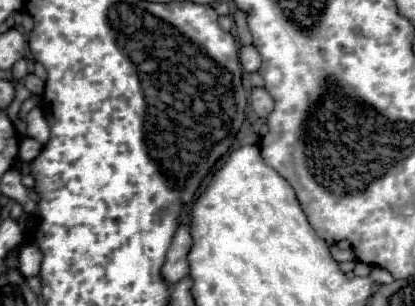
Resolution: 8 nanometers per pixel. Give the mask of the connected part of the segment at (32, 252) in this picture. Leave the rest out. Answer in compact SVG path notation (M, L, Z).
M24 244L22 248L20 248L20 256L18 256L18 260L20 260L20 272L26 276L26 278L30 278L30 276L36 276L38 272L40 272L40 264L42 264L42 254L40 254L40 250L36 248L36 246L32 246L32 244Z

